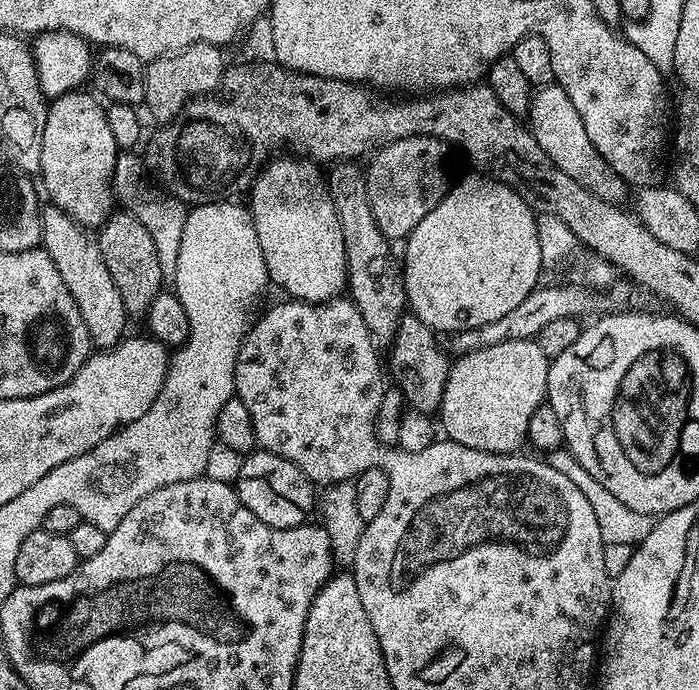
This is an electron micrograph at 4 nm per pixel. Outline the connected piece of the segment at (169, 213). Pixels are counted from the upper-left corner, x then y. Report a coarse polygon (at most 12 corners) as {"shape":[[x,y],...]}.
{"shape":[[119,153],[113,189],[149,231],[165,281],[177,272],[187,205],[144,180],[143,157]]}

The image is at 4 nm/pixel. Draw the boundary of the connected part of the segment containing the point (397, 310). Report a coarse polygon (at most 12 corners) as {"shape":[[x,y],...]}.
{"shape":[[356,162],[326,179],[348,263],[347,295],[391,349],[408,295]]}

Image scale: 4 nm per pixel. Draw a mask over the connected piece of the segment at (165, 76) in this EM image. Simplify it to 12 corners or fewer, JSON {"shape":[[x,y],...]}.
{"shape":[[191,44],[144,69],[144,104],[167,122],[215,93],[226,61]]}

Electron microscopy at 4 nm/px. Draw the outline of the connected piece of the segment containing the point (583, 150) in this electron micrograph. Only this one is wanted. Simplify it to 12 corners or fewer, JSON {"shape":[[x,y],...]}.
{"shape":[[555,82],[531,99],[532,137],[551,164],[603,200],[624,179],[586,138]]}

